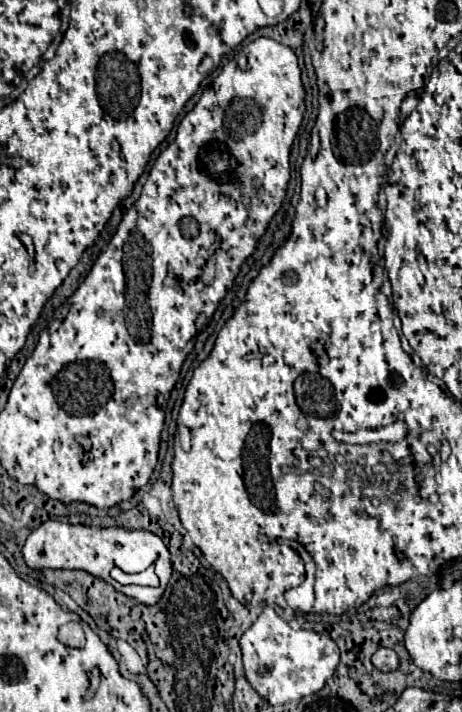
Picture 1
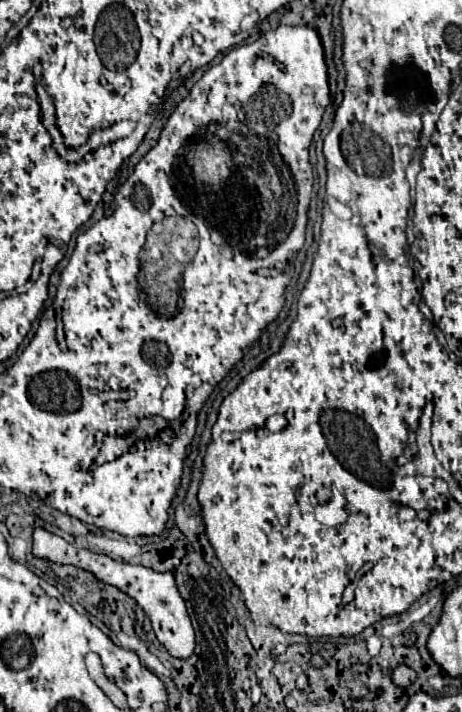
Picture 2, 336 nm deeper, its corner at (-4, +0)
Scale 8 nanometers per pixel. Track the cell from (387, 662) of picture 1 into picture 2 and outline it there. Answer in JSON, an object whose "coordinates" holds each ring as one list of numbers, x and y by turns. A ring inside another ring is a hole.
{"coordinates":[[404,664,396,666,396,668,394,668,394,672,392,672,392,682,394,682,396,686,400,686,400,688,410,686,414,680,416,680,416,672,414,672,412,668,404,666]]}

